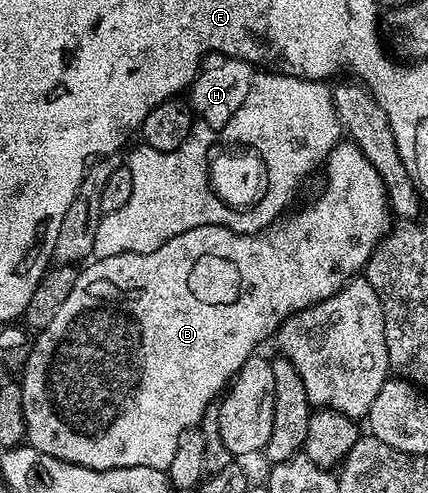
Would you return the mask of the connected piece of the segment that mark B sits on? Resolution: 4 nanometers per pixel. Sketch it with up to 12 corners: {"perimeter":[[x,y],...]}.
{"perimeter":[[374,164],[258,234],[89,261],[27,445],[167,471],[244,361],[388,233]]}

